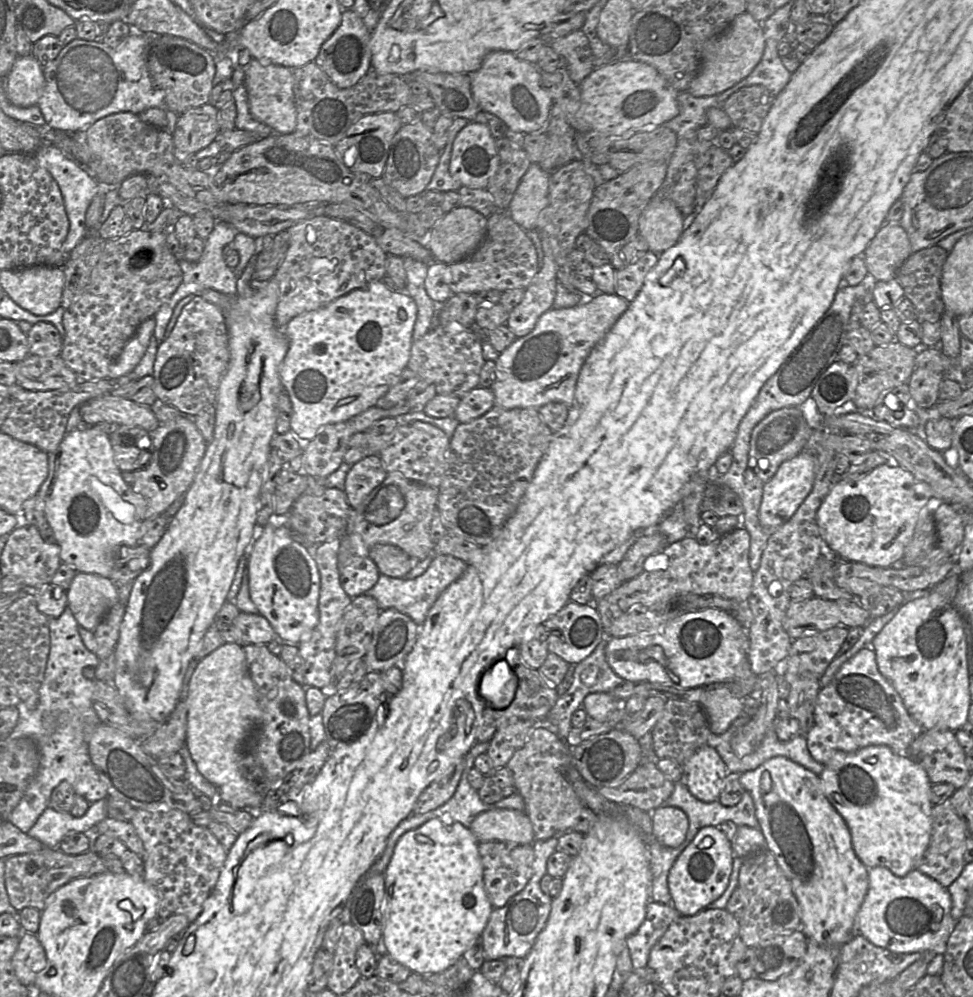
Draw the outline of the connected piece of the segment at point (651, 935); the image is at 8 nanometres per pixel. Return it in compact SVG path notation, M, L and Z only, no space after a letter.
M649 901L645 920L636 933L626 938L634 969L647 967L652 947L680 916L672 904Z

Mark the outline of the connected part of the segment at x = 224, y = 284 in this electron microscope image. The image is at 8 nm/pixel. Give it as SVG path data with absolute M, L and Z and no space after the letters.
M216 221L214 229L205 240L205 246L200 259L197 262L189 262L184 258L179 260L179 265L183 272L183 280L176 291L161 305L157 313L154 315L156 321L154 337L157 341L161 340L161 343L163 342L165 338L165 331L173 314L174 308L177 303L186 296L200 295L204 289L213 289L227 296L237 295L238 276L234 273L233 269L227 266L223 258L223 249L234 241L237 233L241 232L237 232L235 228L225 222Z

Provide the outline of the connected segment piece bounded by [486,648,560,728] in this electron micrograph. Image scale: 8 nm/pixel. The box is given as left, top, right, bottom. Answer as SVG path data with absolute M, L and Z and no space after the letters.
M519 648L509 649L505 658L518 678L515 697L503 710L486 705L486 713L491 714L496 728L518 721L543 724L560 696L556 687L550 685L539 670L525 665Z

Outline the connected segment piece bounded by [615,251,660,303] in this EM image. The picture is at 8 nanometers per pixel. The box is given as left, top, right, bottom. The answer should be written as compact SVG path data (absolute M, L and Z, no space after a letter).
M651 251L639 258L635 263L615 271L615 293L632 302L641 290L649 271L657 264L660 254Z

